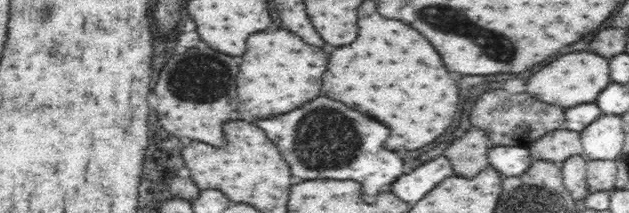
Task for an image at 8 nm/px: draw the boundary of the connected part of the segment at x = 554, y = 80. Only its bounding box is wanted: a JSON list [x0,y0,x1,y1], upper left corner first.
[525,51,613,108]

